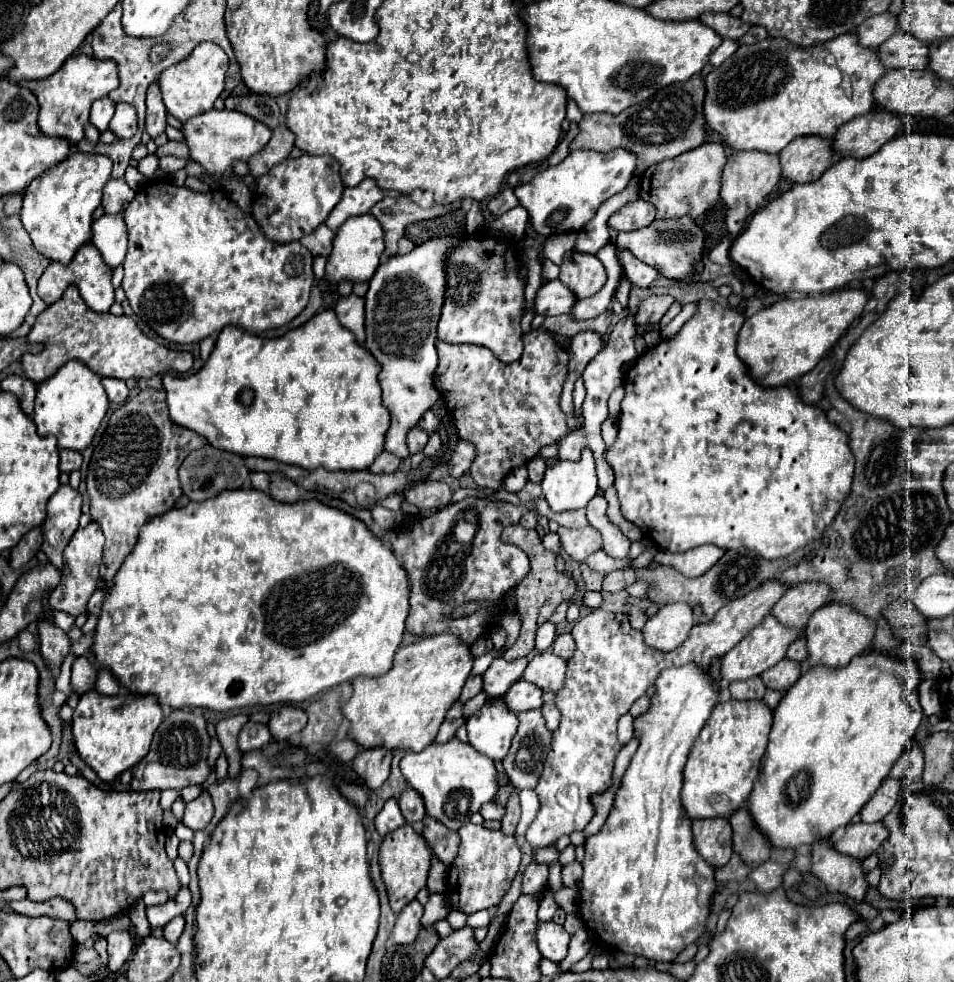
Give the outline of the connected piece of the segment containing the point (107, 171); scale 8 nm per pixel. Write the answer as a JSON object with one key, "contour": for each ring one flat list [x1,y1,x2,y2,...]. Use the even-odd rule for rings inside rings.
{"contour":[[75,151,29,183,23,193,21,221,41,255,67,265,77,249,91,241,93,211,101,205,101,191,111,177,111,167,113,161,105,155]]}

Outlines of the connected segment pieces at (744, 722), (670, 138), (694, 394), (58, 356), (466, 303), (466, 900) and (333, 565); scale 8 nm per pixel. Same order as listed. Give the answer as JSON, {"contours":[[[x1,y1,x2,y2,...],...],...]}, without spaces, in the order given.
{"contours":[[[729,699,713,709,685,765,681,799,691,819,727,819,747,803,747,797,753,791,753,783,759,777,759,761,769,741,771,723,773,711,765,701]],[[697,73,689,81,673,83,661,91,657,91,645,103,637,103,635,107,625,109,619,115,593,113,585,115,581,121,581,131,571,143,571,151,577,149,593,149,593,151,611,151,617,147,629,149,637,155,637,169,645,171,647,167,677,157,689,149,695,149,707,141,707,121,703,115,705,101,705,77]],[[701,299,697,313,683,325,683,329,671,339,659,341,653,349,641,355,637,363,625,375,625,381,623,381,625,399,621,405,621,415,617,419,619,433,611,451,607,453,607,461,615,471,613,485,621,501,621,515,633,525,637,525,643,531,643,535,649,537,659,549,685,553,701,545,717,545,723,549,749,549,769,561,781,559,821,539,821,535,833,523,833,517,839,515,845,499,849,497,849,489,853,485,853,471,855,471,853,453,849,449,849,437,845,437,845,431,837,423,831,423,825,417,825,411,821,407,805,405,801,397,797,397,795,385,761,387,759,383,753,381,753,377,749,375,749,369,745,367,743,361,739,361,735,353,737,333,741,331,743,323,745,323,743,313,735,309,725,309,709,299]],[[69,285,67,291,59,301,49,305,35,321,31,333,27,335,29,343,43,343,45,351,33,355,25,353,21,359,23,371,27,379,33,383,41,383,61,365,65,365,71,359,83,361,91,371,95,371,101,377,115,377,115,379,149,379,153,375,165,373,165,371,179,371,187,373,193,369,193,355,189,351,175,351,167,349,165,345,159,345,151,337,147,337,137,323,127,315,113,315,113,313,97,313,89,309,81,295,77,285]],[[479,231,455,245,445,255,445,305,441,309,441,319,437,323,437,337,445,343,471,343,483,345,493,351,497,359,503,363,513,363,521,357,521,323,517,323,525,315,525,279,519,273,517,249,505,241,497,241,487,231]],[[469,823,459,831,459,835,461,835,459,855,449,867,449,879,451,879,449,901,453,909,459,909,471,915,475,911,499,905,499,901,511,887,513,877,519,869,521,853,515,843,515,837,509,837,503,831,485,829,483,825]],[[235,489,217,497,187,507,175,507,143,525,135,549,121,565,113,587,103,603,95,629,93,651,101,667,111,669,119,683,129,693,151,693,161,705,207,707,213,711,231,711,249,705,271,705,285,701,305,701,323,689,353,681,359,675,379,677,393,667,393,657,405,635,405,619,409,615,409,575,393,557,393,551,383,545,373,531,353,515,329,507,317,499,279,503,259,489]]]}

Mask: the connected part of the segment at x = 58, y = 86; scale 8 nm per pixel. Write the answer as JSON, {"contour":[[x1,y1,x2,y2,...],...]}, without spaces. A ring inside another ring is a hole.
{"contour":[[71,55,63,67,53,73,53,77,41,81,23,81,21,85,29,87,39,101,39,127,43,133,61,137,77,145,85,137,85,125,89,123,89,109,95,99,109,95,119,85,117,63,115,61,99,61,87,55]]}

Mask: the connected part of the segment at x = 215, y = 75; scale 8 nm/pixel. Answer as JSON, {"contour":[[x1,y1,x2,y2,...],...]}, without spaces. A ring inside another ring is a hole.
{"contour":[[201,43,197,45,197,49,193,49,193,53,185,61,165,69,159,77,159,87,161,87,167,113,177,117,181,123,187,123,195,115,201,115,213,109,213,101,223,91,223,79,225,79,227,65,229,65,229,59,219,45]]}

